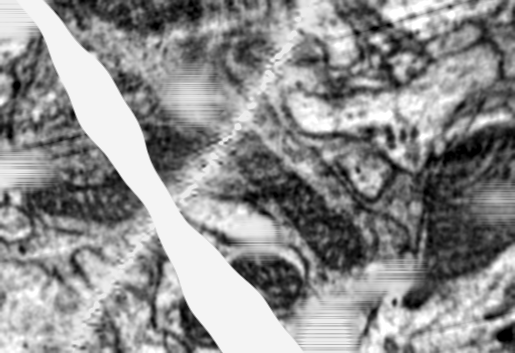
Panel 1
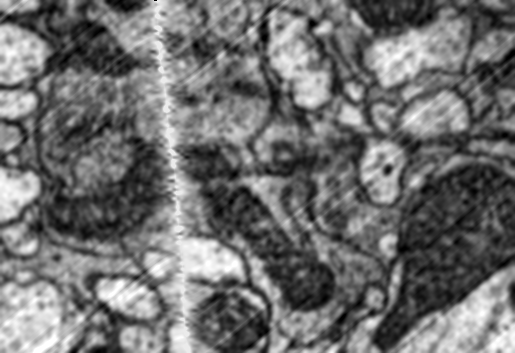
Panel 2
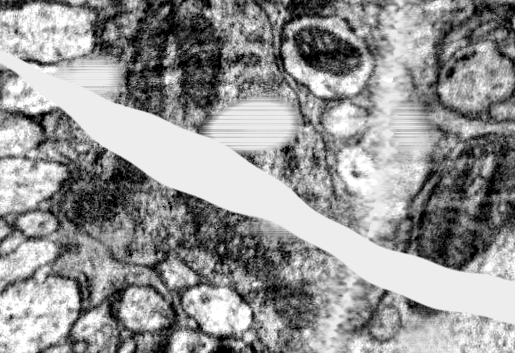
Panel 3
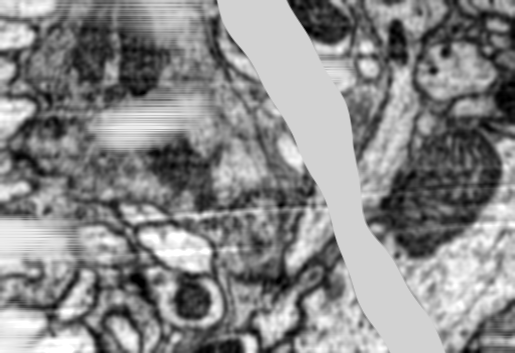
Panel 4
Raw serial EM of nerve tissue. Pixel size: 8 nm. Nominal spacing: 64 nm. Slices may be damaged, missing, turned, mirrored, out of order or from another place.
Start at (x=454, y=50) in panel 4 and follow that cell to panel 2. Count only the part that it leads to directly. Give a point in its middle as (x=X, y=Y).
(x=383, y=157)

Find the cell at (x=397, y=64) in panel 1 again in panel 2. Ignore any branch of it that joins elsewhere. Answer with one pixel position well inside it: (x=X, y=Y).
(x=382, y=115)

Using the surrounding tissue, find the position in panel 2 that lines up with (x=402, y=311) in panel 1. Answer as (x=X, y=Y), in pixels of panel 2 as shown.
(x=371, y=349)

